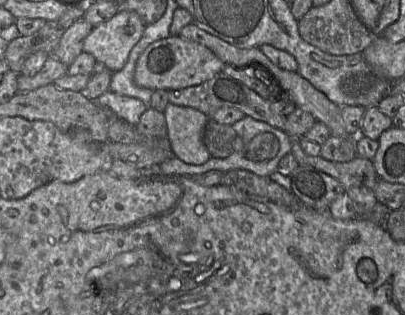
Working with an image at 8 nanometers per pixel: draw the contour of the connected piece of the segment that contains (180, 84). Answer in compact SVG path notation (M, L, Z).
M179 35L151 43L137 60L134 81L151 90L175 90L196 86L222 72L225 63L206 46L186 40Z

